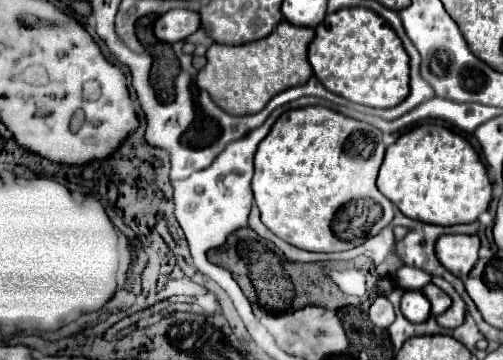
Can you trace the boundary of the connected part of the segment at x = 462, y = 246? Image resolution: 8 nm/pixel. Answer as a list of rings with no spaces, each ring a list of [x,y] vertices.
[[[446,234],[436,242],[438,260],[460,280],[464,280],[470,274],[470,270],[476,266],[478,248],[480,248],[478,236]]]

